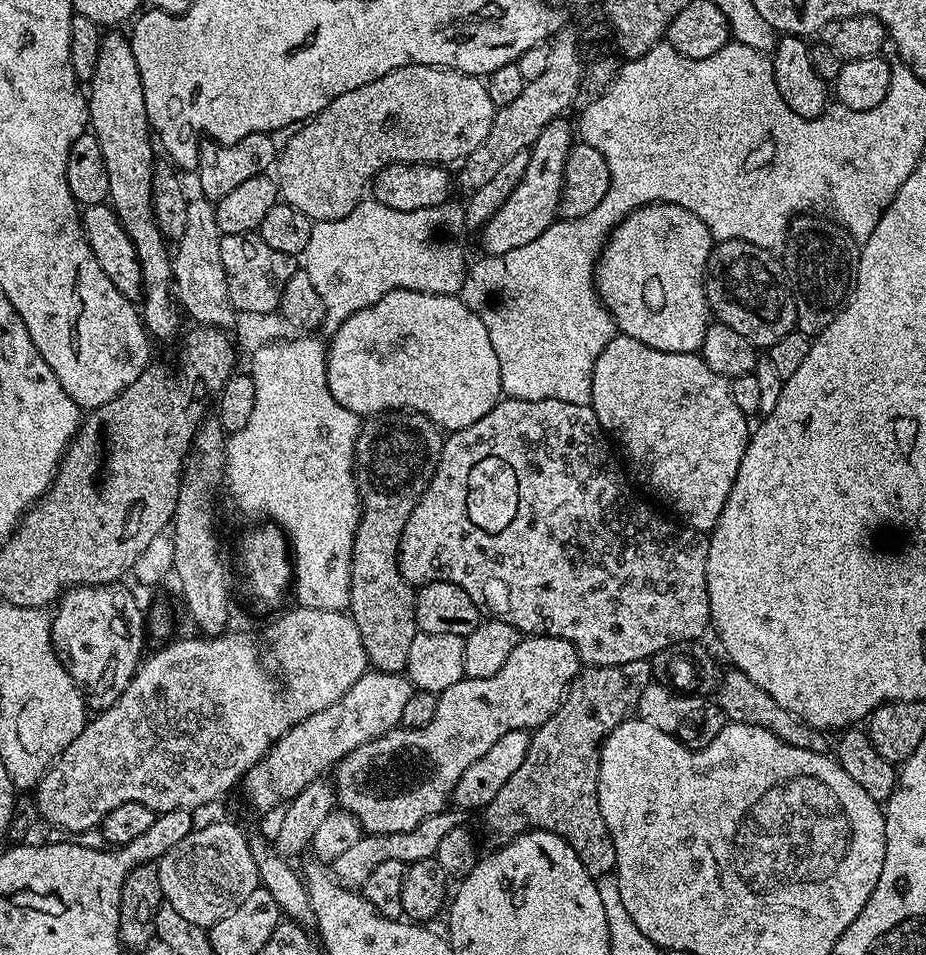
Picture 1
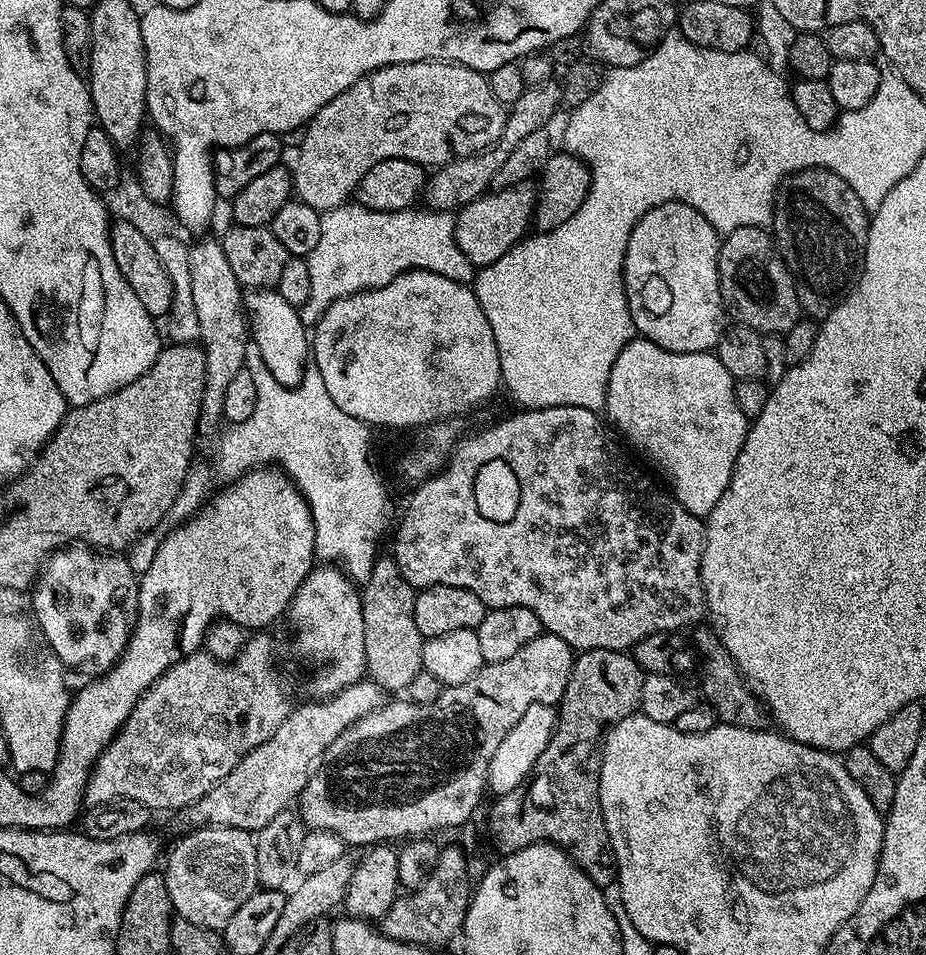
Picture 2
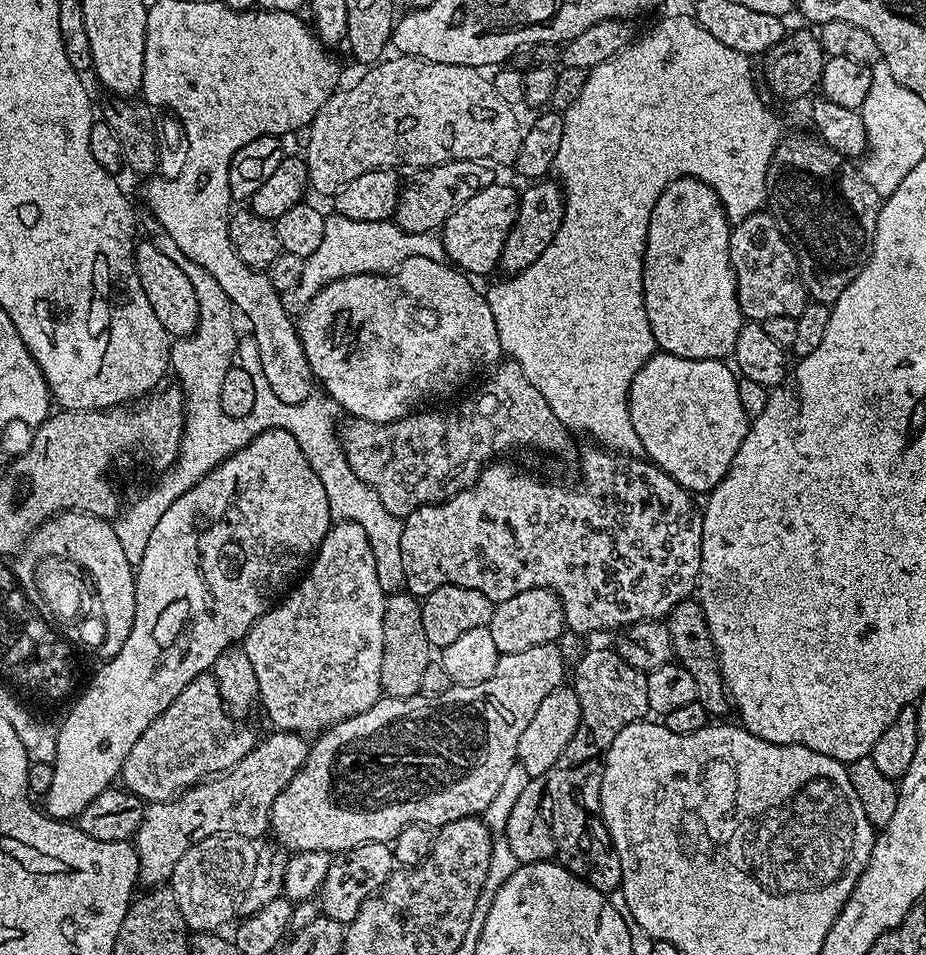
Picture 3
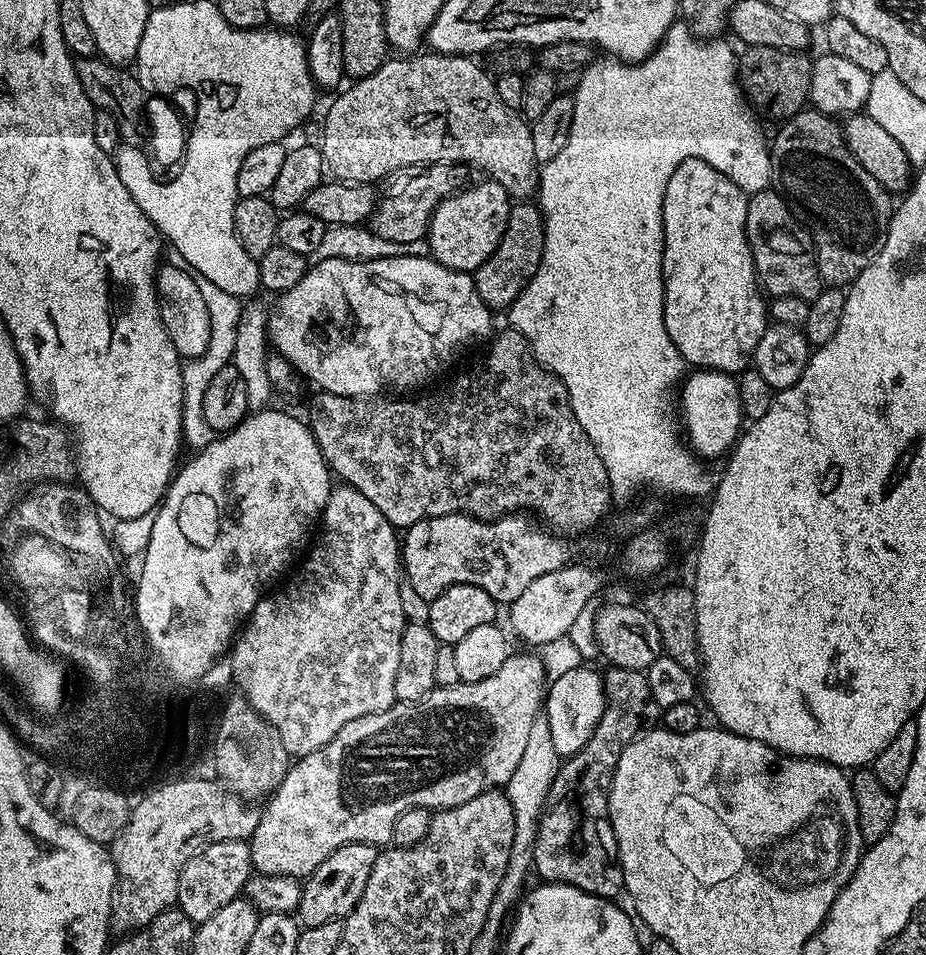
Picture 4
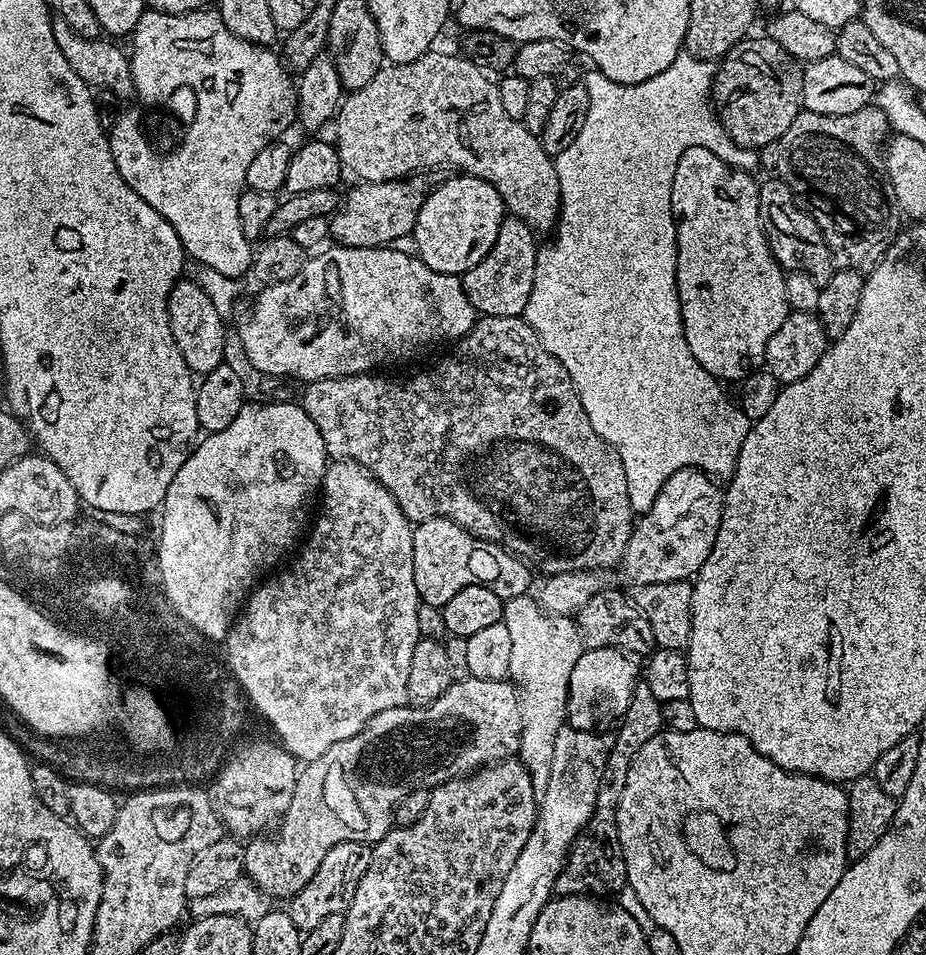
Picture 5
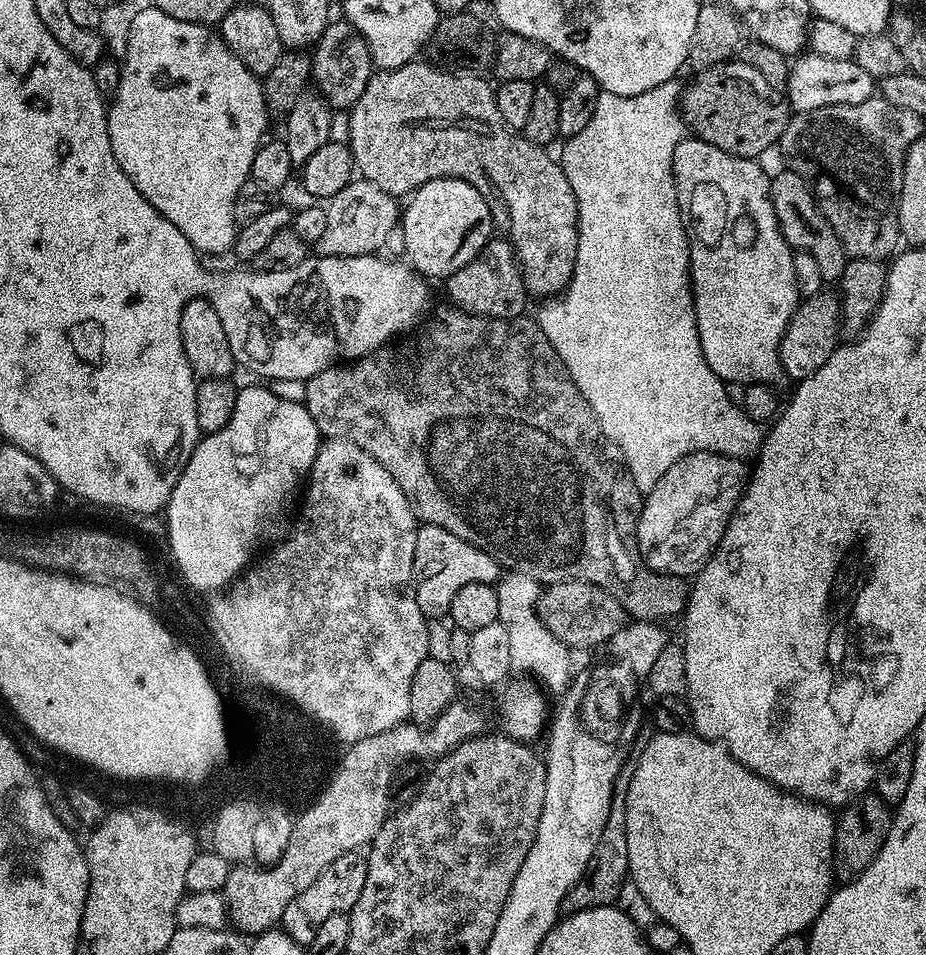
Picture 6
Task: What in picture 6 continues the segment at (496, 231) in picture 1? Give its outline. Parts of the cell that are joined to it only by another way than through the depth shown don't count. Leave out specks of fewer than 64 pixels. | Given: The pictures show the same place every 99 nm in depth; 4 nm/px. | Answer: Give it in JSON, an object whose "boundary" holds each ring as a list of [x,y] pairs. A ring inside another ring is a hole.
{"boundary":[[[439,176],[430,182],[426,182],[422,187],[407,197],[402,208],[402,232],[404,228],[404,248],[408,251],[407,259],[411,267],[425,278],[441,276],[447,278],[453,276],[466,262],[470,262],[486,246],[486,242],[493,239],[494,225],[490,206],[486,198],[470,182],[462,182],[458,178],[446,178]]]}

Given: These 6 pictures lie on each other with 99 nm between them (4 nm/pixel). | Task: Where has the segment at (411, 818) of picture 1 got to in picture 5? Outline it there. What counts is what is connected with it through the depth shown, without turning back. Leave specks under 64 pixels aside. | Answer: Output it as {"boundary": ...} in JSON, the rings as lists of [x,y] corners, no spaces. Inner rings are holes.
{"boundary":[[[473,676],[452,683],[437,700],[425,708],[401,706],[382,710],[354,738],[346,738],[316,760],[299,769],[294,798],[275,825],[273,836],[260,834],[244,844],[243,875],[253,880],[265,894],[277,901],[287,901],[310,878],[314,878],[322,858],[338,842],[377,844],[393,827],[393,812],[399,800],[421,782],[431,790],[458,776],[466,776],[486,764],[515,757],[520,751],[520,698],[516,685],[508,680],[479,680]]]}

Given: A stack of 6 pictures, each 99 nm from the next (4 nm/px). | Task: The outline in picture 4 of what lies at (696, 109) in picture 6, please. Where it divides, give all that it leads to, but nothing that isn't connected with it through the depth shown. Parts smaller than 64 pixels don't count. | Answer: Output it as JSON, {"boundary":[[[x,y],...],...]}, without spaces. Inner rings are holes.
{"boundary":[[[770,46],[749,47],[739,57],[738,79],[740,87],[751,107],[761,113],[777,116],[777,121],[789,120],[791,116],[805,111],[809,103],[808,91],[812,77],[813,57],[804,52],[787,52]]]}

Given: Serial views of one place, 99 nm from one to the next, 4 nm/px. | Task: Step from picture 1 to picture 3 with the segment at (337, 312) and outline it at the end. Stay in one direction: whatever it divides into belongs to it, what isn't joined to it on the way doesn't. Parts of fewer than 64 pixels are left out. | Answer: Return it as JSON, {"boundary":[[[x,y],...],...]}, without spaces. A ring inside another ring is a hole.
{"boundary":[[[328,214],[324,217],[322,243],[318,245],[318,250],[314,250],[314,254],[304,257],[302,282],[293,292],[280,293],[280,301],[285,310],[299,314],[330,282],[354,274],[395,272],[402,262],[406,262],[406,258],[415,256],[431,260],[444,260],[443,239],[436,232],[412,234],[399,228],[392,220],[354,222],[354,218]]]}

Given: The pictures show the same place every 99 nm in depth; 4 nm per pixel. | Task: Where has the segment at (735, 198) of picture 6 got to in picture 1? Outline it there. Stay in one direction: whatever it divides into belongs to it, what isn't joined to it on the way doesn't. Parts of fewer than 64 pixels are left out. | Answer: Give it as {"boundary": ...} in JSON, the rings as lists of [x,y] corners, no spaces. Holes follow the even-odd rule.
{"boundary":[[[645,204],[644,207],[636,208],[630,215],[624,217],[624,221],[616,225],[612,230],[612,235],[608,237],[608,243],[604,245],[604,251],[600,254],[596,270],[596,291],[600,294],[600,301],[607,306],[608,313],[614,318],[617,329],[623,335],[634,338],[654,350],[699,353],[710,323],[708,296],[704,293],[704,271],[708,269],[708,259],[713,247],[712,235],[710,230],[706,230],[702,218],[690,214],[690,210],[686,210],[680,204]]]}

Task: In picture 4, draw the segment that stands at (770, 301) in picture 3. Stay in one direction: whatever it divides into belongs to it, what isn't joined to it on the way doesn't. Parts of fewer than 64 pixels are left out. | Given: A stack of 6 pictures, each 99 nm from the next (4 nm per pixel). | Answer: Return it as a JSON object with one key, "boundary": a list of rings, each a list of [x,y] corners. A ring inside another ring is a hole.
{"boundary":[[[765,190],[753,192],[748,196],[748,209],[746,210],[746,226],[744,227],[748,235],[748,245],[752,251],[752,261],[756,267],[757,277],[762,285],[763,291],[769,297],[793,296],[811,301],[818,298],[822,291],[822,281],[816,269],[816,254],[813,245],[807,235],[800,236],[802,233],[801,225],[791,208],[788,201],[776,190]]]}

